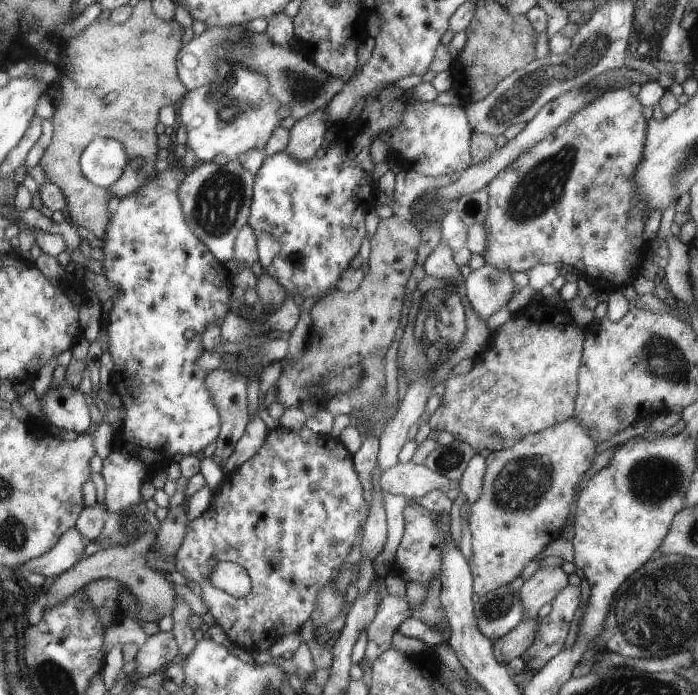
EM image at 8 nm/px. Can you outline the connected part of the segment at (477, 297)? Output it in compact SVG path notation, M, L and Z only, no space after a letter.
M484 263L480 268L465 271L465 294L471 308L482 318L488 316L508 302L514 286L509 271Z

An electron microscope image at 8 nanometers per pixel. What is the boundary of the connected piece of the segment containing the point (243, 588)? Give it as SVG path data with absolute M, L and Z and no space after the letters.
M219 561L211 569L208 581L211 586L233 598L243 598L251 592L247 571L234 562Z

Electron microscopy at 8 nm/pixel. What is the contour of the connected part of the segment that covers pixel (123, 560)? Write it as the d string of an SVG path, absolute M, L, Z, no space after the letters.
M144 525L141 534L133 543L126 543L123 547L107 547L84 556L62 572L52 582L45 593L45 609L50 609L65 601L68 596L81 590L83 585L95 579L117 579L136 598L137 606L134 618L148 623L157 623L163 616L171 614L174 607L173 583L164 572L153 570L146 565L155 533L149 525Z

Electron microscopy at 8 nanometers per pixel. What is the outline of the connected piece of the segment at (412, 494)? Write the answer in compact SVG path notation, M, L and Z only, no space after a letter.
M397 461L381 473L378 483L383 493L400 494L405 499L421 498L434 488L446 493L459 486L459 480L447 480L444 476L431 472L423 464L414 465L411 461Z

